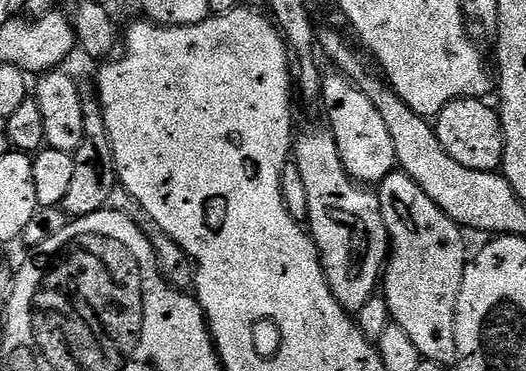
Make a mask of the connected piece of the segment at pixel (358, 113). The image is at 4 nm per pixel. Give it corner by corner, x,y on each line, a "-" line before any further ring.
330,72
322,79
321,109
326,109
326,118
330,135
336,140
340,160
348,176
359,184
381,184
386,177
395,173
398,161
392,136
380,112
376,112
372,102
356,89
343,74

